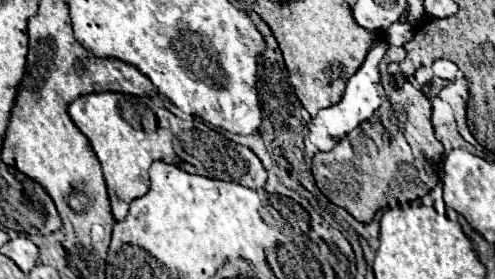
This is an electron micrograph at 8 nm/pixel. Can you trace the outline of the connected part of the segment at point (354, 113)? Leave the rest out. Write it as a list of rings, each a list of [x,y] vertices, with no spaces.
[[[385,40],[377,42],[377,44],[369,50],[369,54],[367,54],[363,66],[351,76],[351,80],[347,80],[347,88],[345,88],[345,94],[343,94],[341,102],[339,102],[339,104],[333,104],[333,106],[329,106],[329,108],[319,110],[317,116],[311,118],[311,124],[325,128],[327,134],[329,134],[333,140],[341,140],[341,138],[347,136],[351,130],[355,130],[363,120],[371,118],[373,112],[381,106],[381,102],[383,102],[383,98],[385,98],[385,92],[383,92],[383,86],[381,86],[381,80],[379,80],[379,72],[377,72],[377,64],[379,64],[379,60],[385,56],[385,52],[387,52],[387,42],[385,42]]]

